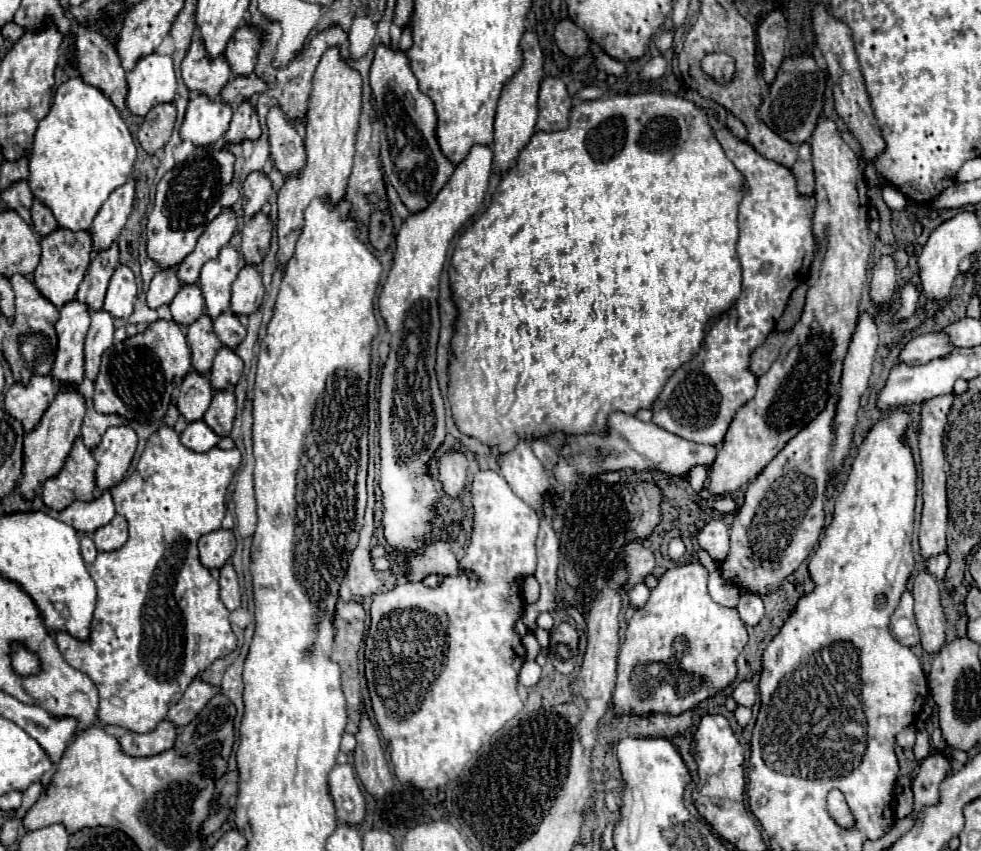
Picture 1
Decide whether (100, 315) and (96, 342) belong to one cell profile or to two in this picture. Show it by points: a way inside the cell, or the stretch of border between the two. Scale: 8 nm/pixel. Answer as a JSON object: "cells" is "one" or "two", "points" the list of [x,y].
{"cells":"one","points":[[103,336]]}

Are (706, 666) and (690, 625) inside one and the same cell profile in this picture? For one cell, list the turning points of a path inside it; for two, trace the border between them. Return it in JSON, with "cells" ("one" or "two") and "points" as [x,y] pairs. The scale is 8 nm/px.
{"cells":"one","points":[[694,646]]}

